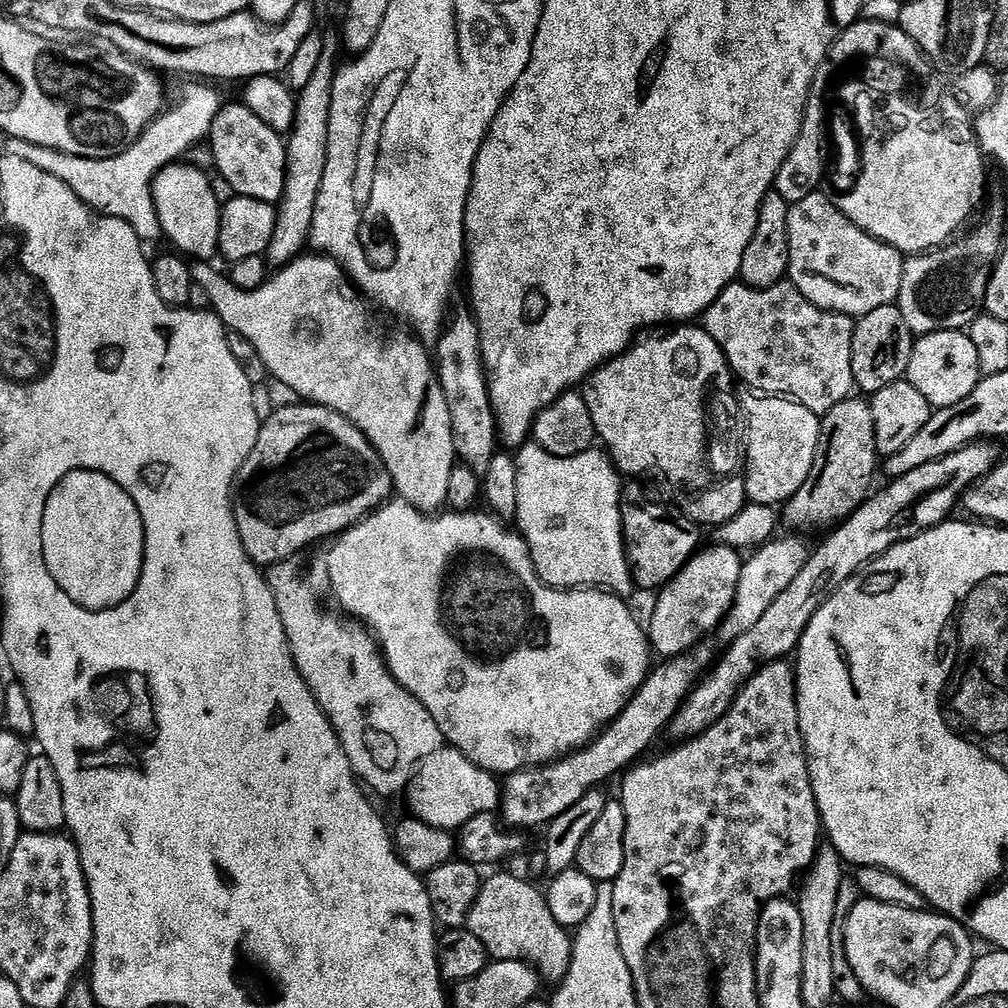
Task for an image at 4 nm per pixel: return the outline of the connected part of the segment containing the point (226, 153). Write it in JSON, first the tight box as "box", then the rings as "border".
{"box":[211,102,288,206],"border":[[[243,102],[225,103],[212,123],[211,140],[212,160],[235,195],[258,198],[273,206],[283,201],[284,183],[288,177],[286,140],[281,133],[266,126],[254,110],[247,108]]]}

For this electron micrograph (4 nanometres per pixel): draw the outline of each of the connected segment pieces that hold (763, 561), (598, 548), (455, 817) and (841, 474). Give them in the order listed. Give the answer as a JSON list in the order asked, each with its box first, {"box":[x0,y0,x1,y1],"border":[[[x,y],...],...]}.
[{"box":[716,538,809,646],"border":[[[778,538],[761,545],[754,552],[756,554],[745,561],[742,574],[739,576],[735,601],[716,631],[716,638],[722,643],[722,646],[732,644],[742,634],[746,634],[746,631],[750,630],[762,618],[767,607],[771,602],[774,602],[778,594],[782,594],[782,591],[790,586],[790,582],[798,576],[802,566],[808,560],[809,549],[806,550],[805,544],[800,539]]]},{"box":[514,443,634,594],"border":[[[525,443],[514,456],[518,488],[514,520],[520,523],[518,531],[528,544],[532,565],[543,584],[565,590],[603,586],[617,594],[624,594],[628,587],[633,587],[634,581],[624,547],[624,526],[620,522],[622,476],[603,451],[596,451],[580,452],[576,456],[551,456],[539,444]]]},{"box":[406,746,501,830],"border":[[[441,746],[420,761],[406,787],[413,817],[435,828],[459,830],[468,819],[495,813],[501,807],[501,781],[493,773],[468,760],[457,748]]]},{"box":[782,398,878,528],"border":[[[849,398],[834,406],[823,417],[820,425],[820,441],[814,458],[814,466],[806,478],[806,482],[783,505],[782,520],[792,528],[824,528],[827,524],[839,525],[848,519],[866,499],[864,493],[864,476],[872,472],[872,463],[878,460],[875,440],[872,405],[867,399]]]}]

